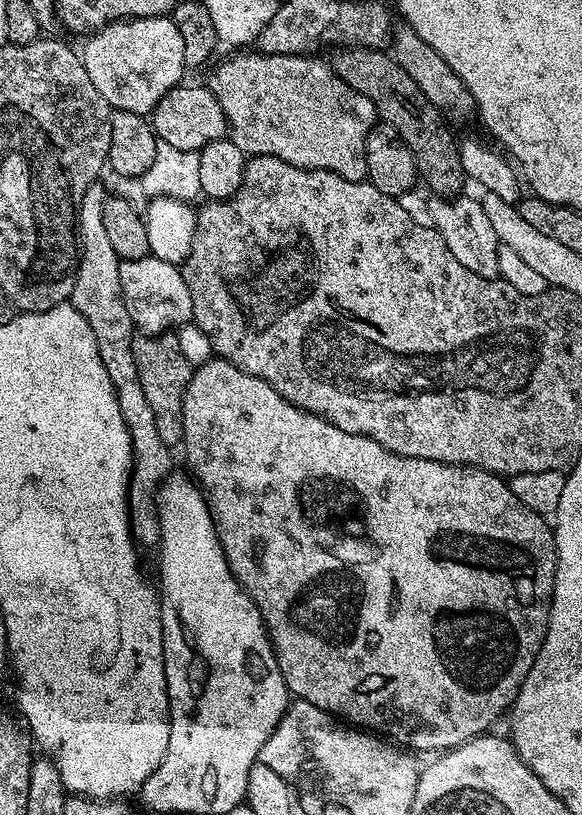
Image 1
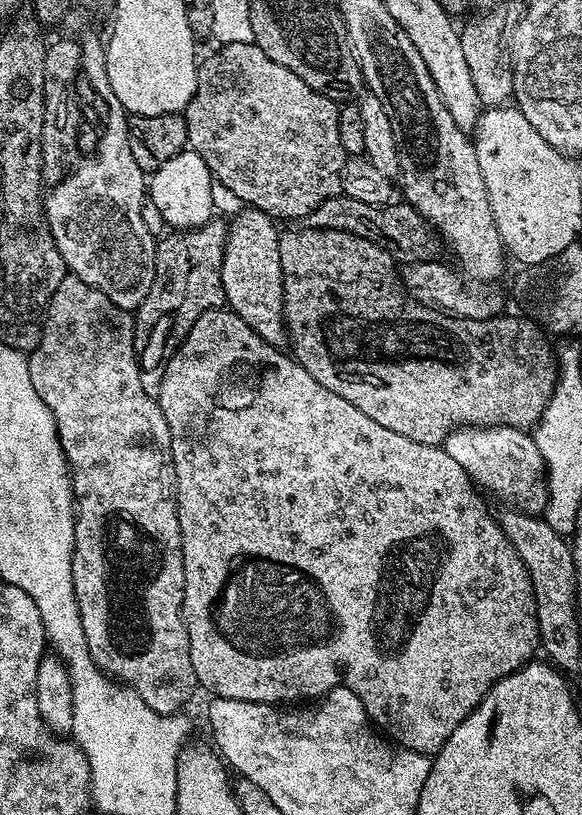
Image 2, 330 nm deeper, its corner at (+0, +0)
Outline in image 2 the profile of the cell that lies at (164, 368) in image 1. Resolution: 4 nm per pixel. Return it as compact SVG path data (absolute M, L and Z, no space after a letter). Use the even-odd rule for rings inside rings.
M213 218L197 228L172 230L157 239L154 282L150 286L150 294L146 294L134 312L142 390L146 390L150 397L159 397L164 365L190 326L198 322L206 310L225 307L222 258L228 230L227 223Z

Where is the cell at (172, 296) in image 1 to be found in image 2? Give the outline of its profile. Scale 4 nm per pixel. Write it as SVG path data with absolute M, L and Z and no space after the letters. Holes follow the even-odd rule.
M108 74L104 75L104 92L101 92L98 96L104 99L106 101L106 104L108 104L109 112L104 119L104 125L107 126L107 129L104 128L103 132L100 135L100 143L97 146L97 150L93 156L85 157L84 159L81 159L80 161L62 178L59 179L55 184L57 184L48 194L45 195L44 201L43 201L43 209L44 209L44 218L45 221L48 220L48 226L50 230L48 230L49 235L51 236L51 239L56 241L56 248L60 253L62 254L62 258L64 259L64 265L68 267L69 273L73 276L77 276L78 278L82 278L82 282L86 282L90 286L94 286L98 290L102 290L102 294L106 294L106 298L110 298L110 302L114 302L117 306L120 308L126 308L129 310L135 310L139 308L140 304L144 299L146 298L146 294L150 294L150 286L154 282L154 274L156 273L156 242L157 237L152 233L150 230L146 230L146 222L142 218L142 202L146 199L146 173L142 171L141 167L138 166L138 162L134 159L134 154L131 153L131 147L130 147L130 136L129 136L129 128L128 128L128 122L129 122L129 115L125 109L125 107L122 105L120 100L116 98L114 94L114 90L112 90L112 86L110 84L110 79L108 78Z

